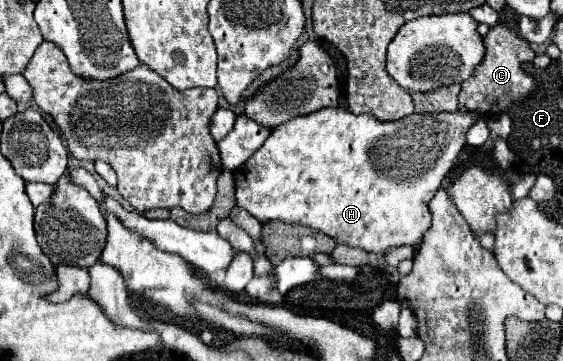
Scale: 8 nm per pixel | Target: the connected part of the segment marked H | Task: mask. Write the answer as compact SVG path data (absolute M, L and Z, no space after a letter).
M322 108L298 116L272 130L248 164L242 164L236 176L236 202L256 220L280 220L320 230L338 244L356 246L368 252L386 252L392 246L418 246L428 232L430 200L442 186L444 176L454 166L464 146L466 130L480 118L478 112L440 112L412 114L402 120L382 122L368 114L352 114L344 108Z

